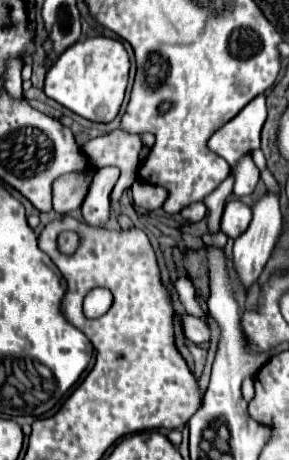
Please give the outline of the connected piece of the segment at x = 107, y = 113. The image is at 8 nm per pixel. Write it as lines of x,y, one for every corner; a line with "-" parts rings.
96,36
78,40
58,56
46,74
44,92
74,114
92,122
112,122
122,106
130,72
130,58
122,42

